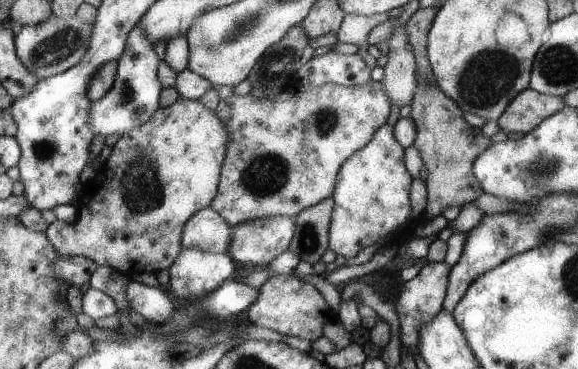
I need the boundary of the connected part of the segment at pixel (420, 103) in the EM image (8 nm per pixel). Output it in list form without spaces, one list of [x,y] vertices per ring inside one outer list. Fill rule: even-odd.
[[[416,77],[414,96],[409,104],[408,117],[415,126],[412,146],[428,173],[425,180],[426,206],[420,217],[421,221],[426,222],[450,205],[462,206],[481,195],[483,191],[472,174],[472,163],[492,141],[479,128],[470,126],[463,119],[462,109],[435,84],[427,84]]]

